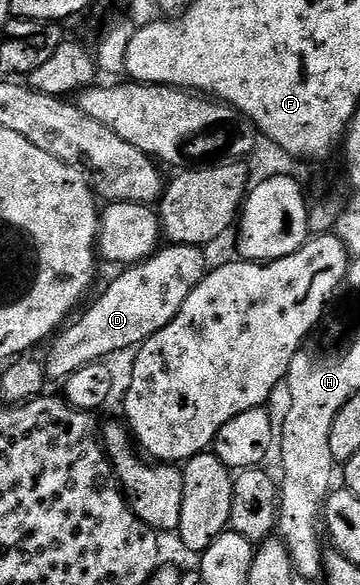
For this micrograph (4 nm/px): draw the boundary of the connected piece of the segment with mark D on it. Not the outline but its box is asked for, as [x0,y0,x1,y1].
[45,245,204,380]

